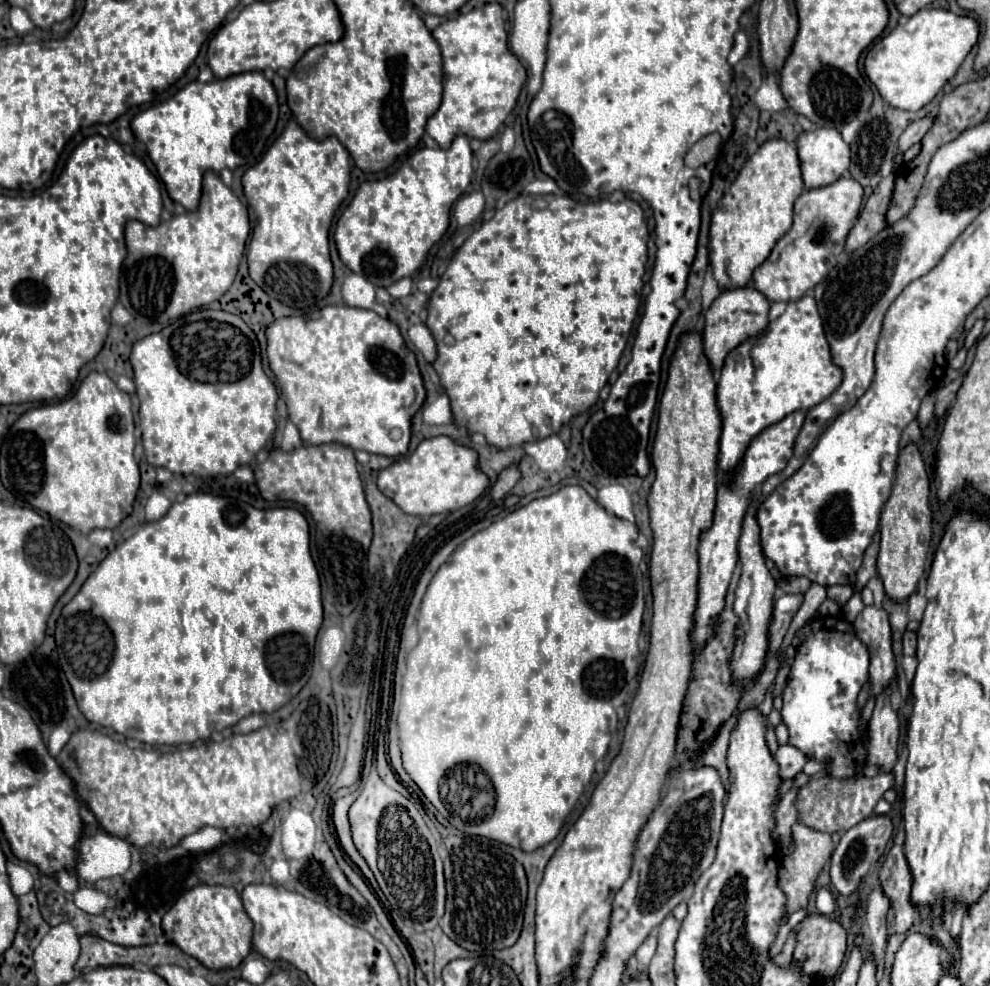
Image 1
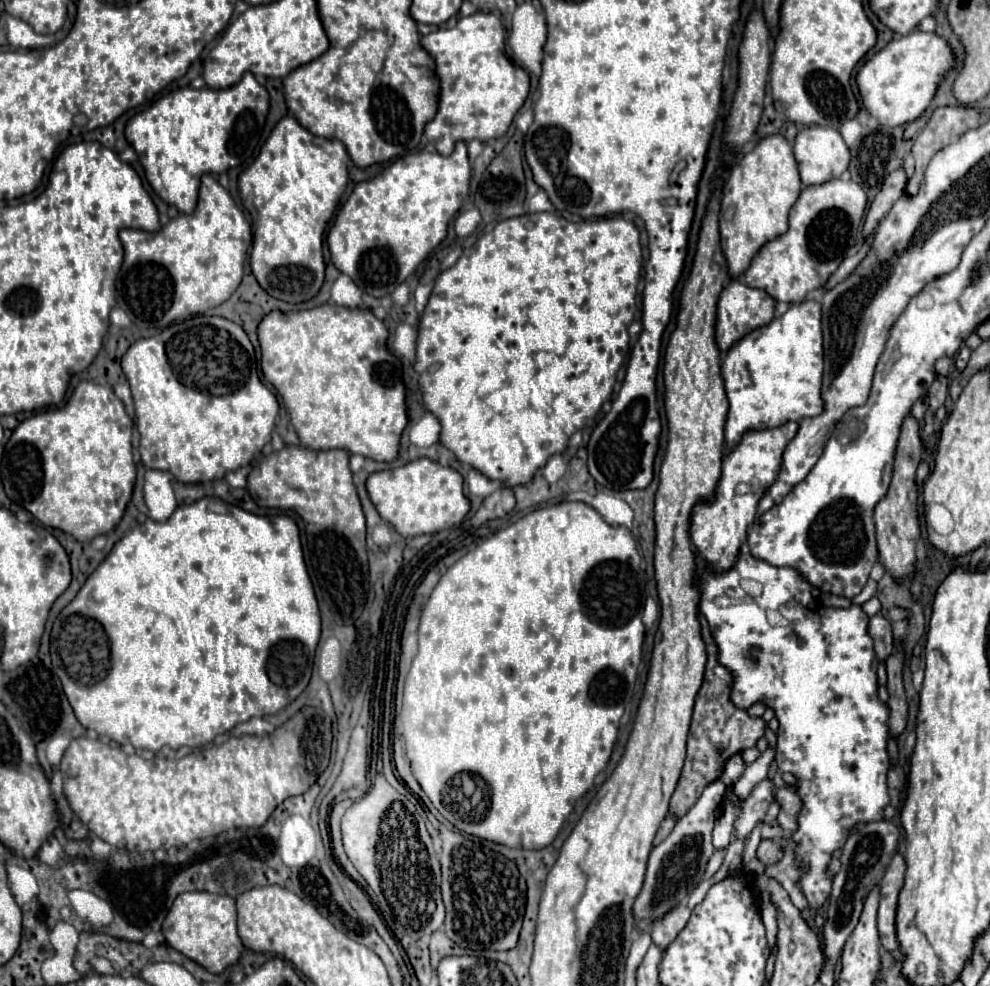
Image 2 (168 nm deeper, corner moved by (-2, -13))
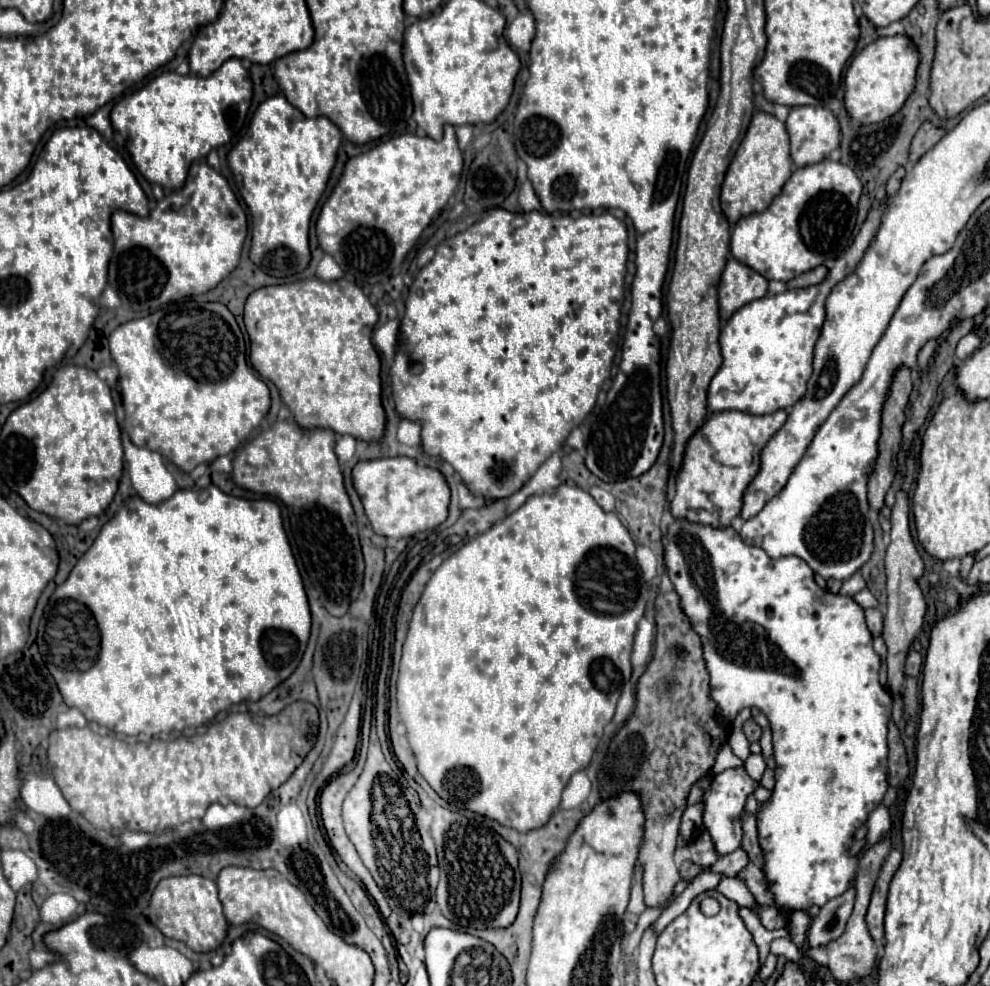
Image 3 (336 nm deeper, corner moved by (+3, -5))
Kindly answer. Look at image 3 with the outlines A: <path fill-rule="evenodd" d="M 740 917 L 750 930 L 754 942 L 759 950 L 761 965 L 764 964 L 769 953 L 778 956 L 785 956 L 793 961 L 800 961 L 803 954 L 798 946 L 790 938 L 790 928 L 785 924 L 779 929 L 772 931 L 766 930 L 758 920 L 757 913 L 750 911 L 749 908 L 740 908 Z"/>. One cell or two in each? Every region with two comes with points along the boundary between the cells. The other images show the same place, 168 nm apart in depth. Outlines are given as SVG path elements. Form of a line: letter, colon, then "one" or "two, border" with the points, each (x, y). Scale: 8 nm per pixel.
A: two, border (788, 936), (776, 938), (768, 946), (769, 952)

